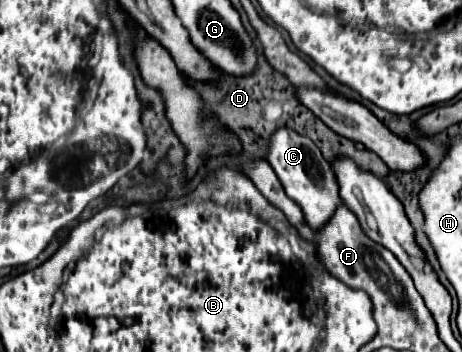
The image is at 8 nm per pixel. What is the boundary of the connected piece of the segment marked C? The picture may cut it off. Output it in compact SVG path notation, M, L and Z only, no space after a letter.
M280 128L270 140L268 162L282 182L286 194L302 208L302 214L306 216L306 222L310 222L310 228L322 228L322 224L326 224L326 220L334 216L334 208L342 204L342 198L338 194L338 180L332 164L324 160L318 146L314 146L306 136L292 132L290 128Z

